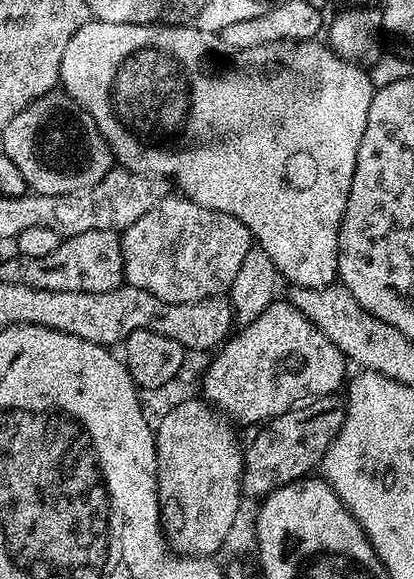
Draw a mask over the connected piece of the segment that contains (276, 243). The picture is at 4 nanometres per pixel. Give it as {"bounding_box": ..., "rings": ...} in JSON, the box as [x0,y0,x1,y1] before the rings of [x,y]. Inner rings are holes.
{"bounding_box":[60,19,373,288],"rings":[[[91,19],[86,26],[82,26],[82,30],[78,30],[78,34],[74,34],[74,38],[70,38],[70,42],[66,46],[66,54],[62,54],[62,66],[60,67],[60,84],[63,91],[69,96],[74,97],[90,114],[90,118],[94,118],[94,122],[98,126],[100,133],[106,138],[106,142],[110,146],[113,157],[123,167],[129,168],[132,172],[143,172],[149,177],[158,178],[158,176],[173,176],[181,193],[187,196],[189,200],[198,202],[202,206],[206,206],[210,210],[218,210],[222,214],[230,214],[236,216],[238,222],[242,222],[250,230],[253,241],[264,252],[270,254],[270,258],[274,258],[274,262],[278,266],[281,277],[285,281],[289,280],[289,285],[298,288],[321,288],[327,284],[337,283],[338,277],[338,238],[340,237],[340,223],[342,222],[342,214],[346,208],[346,198],[350,194],[350,186],[354,178],[354,166],[358,158],[358,146],[362,142],[362,134],[366,130],[366,114],[370,114],[370,102],[372,101],[373,86],[371,75],[364,71],[359,65],[351,64],[349,60],[342,59],[336,55],[327,43],[321,42],[319,39],[314,40],[287,40],[286,42],[278,42],[270,46],[254,46],[250,50],[238,50],[233,52],[231,48],[222,43],[219,35],[215,32],[203,32],[202,30],[194,30],[186,26],[178,26],[177,24],[115,24],[114,22],[102,22],[98,19]]]}

